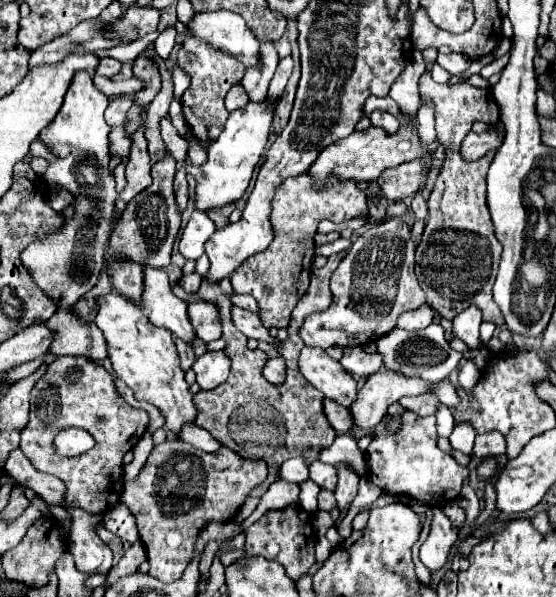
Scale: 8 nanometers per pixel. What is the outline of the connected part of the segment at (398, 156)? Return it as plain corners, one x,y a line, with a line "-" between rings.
417,122
399,126
399,132
395,132
395,134
387,134
383,128
369,126
367,130
359,130
359,132
355,130
345,140
339,140
337,144
327,146
319,154
317,162
309,168
309,176
313,176
317,188
323,188
331,174
337,174
339,180
343,180
343,182
345,180
355,180
355,182
371,184
371,182
375,182
381,176
383,170
395,168
395,166
399,166
403,162
417,160
425,152
435,152
439,146
441,146
441,142
437,142
437,138
431,144
423,144
421,142
421,136
417,132

